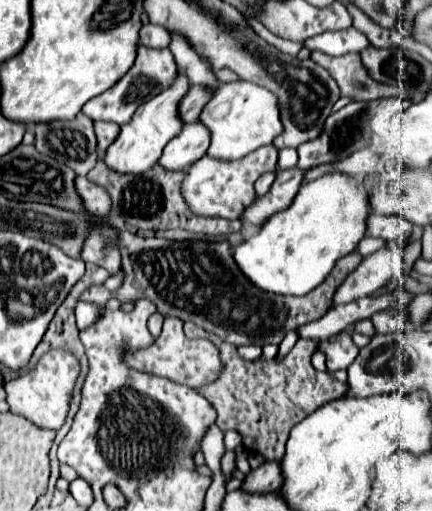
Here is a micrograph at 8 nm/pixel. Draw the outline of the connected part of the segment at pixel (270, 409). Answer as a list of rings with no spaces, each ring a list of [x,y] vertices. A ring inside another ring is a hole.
[[[185,322],[187,338],[207,338],[211,340],[223,360],[223,374],[219,382],[213,382],[209,388],[199,392],[213,404],[217,410],[217,426],[225,430],[237,430],[243,436],[245,448],[252,453],[260,454],[265,460],[281,460],[285,456],[285,442],[295,424],[315,412],[319,406],[331,400],[339,400],[347,394],[349,386],[335,380],[333,394],[333,376],[315,372],[311,366],[311,354],[315,352],[315,340],[297,340],[289,354],[281,360],[243,360],[237,354],[233,344],[219,340],[219,336],[205,332],[203,328]],[[335,396],[335,398],[333,398]]]

